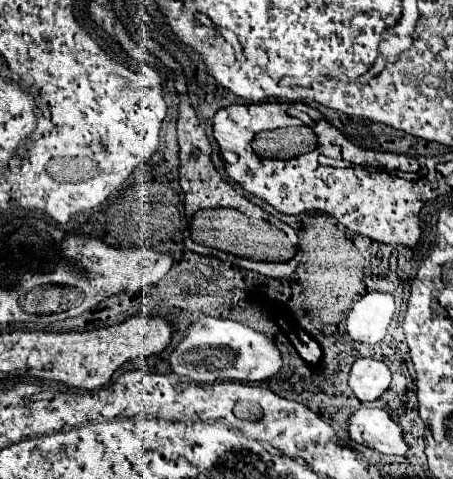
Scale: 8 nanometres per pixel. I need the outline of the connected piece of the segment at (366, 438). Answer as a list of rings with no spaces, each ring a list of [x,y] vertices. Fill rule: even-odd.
[[[362,406],[354,410],[348,418],[348,436],[356,444],[374,448],[382,454],[406,454],[408,450],[402,428],[380,408]]]

